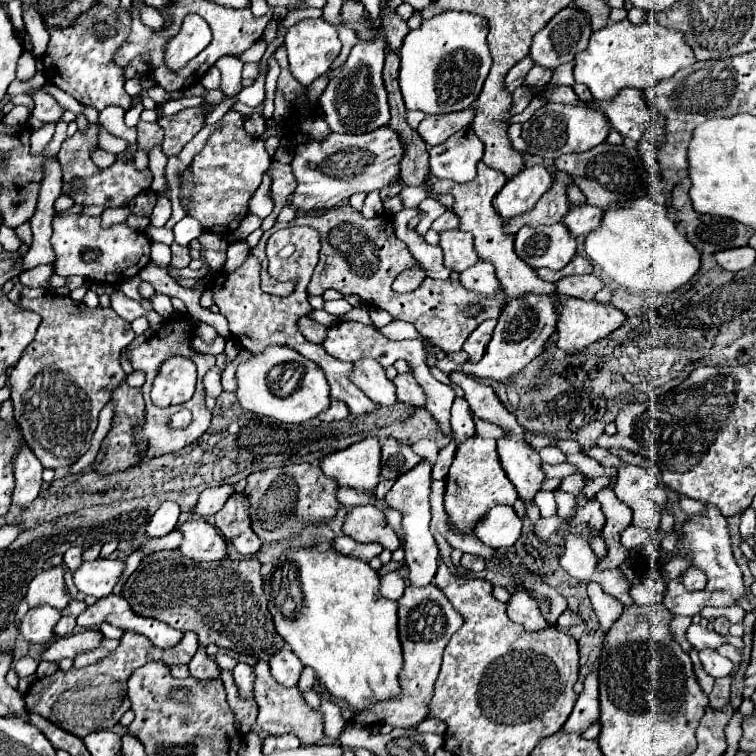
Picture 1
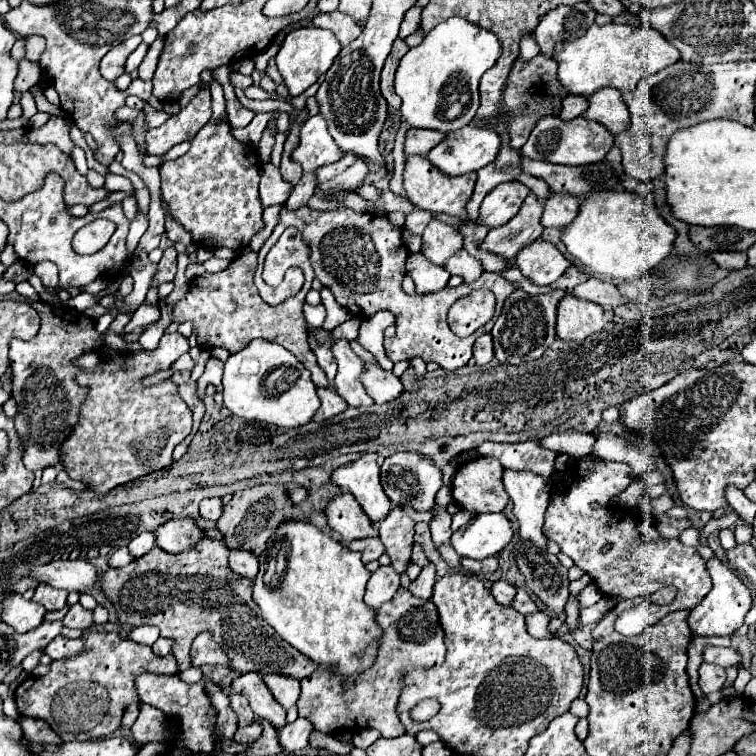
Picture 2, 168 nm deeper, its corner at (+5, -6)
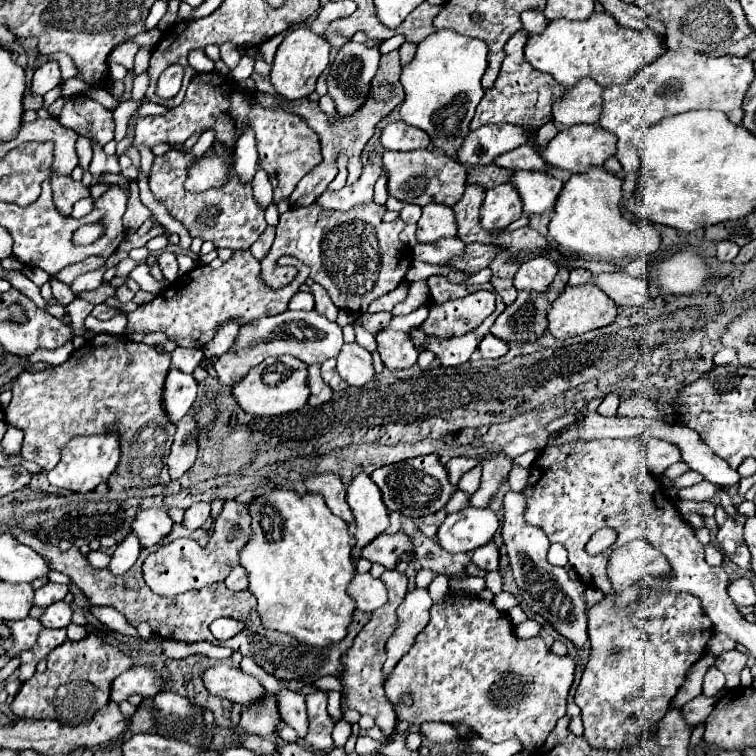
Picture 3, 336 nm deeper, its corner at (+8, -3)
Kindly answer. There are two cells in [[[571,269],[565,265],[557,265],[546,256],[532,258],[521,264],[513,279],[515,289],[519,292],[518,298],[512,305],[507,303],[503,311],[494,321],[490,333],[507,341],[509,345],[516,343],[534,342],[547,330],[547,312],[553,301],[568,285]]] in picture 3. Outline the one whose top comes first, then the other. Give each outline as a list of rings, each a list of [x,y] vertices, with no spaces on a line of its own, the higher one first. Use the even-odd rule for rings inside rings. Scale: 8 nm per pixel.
[[[546,256],[532,258],[518,268],[513,284],[518,292],[533,292],[534,295],[546,295],[554,277],[557,275],[558,265]]]
[[[559,265],[557,275],[551,284],[546,295],[534,295],[533,292],[519,292],[518,298],[512,305],[507,303],[506,310],[503,311],[494,321],[490,333],[507,341],[509,345],[516,343],[534,342],[547,330],[547,312],[553,301],[556,300],[562,290],[568,285],[569,273],[571,269],[565,265]]]

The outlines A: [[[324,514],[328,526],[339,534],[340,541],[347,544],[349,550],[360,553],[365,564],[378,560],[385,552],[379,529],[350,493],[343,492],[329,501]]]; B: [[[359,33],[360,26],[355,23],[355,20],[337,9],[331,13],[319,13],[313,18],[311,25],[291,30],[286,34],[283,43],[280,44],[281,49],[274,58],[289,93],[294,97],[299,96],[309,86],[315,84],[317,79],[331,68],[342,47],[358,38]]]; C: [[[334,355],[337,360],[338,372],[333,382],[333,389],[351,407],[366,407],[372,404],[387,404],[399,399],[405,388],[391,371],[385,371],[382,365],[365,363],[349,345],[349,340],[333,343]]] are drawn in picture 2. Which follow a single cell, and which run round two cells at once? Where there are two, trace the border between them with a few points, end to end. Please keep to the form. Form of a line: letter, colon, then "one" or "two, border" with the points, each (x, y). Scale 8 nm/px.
A: two, border (378, 537), (359, 538), (347, 544)
B: two, border (311, 25), (328, 29), (335, 36), (341, 47)
C: two, border (366, 363), (361, 380), (366, 393), (375, 402)

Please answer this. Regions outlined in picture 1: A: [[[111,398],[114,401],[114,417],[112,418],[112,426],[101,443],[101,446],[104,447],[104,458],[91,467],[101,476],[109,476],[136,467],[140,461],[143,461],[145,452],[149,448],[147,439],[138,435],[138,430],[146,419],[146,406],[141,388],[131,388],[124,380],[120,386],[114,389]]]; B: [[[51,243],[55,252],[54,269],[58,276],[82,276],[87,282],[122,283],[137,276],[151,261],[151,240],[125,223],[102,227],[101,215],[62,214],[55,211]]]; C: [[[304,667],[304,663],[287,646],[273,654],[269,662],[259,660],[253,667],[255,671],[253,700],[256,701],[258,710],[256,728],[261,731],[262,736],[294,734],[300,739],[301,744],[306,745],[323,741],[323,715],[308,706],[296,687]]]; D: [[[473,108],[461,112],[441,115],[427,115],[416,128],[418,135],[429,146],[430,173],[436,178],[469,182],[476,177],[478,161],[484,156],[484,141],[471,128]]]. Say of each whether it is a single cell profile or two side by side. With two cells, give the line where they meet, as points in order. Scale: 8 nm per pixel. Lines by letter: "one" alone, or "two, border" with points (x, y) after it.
A: one
B: one
C: two, border (269, 662), (271, 675), (277, 681), (287, 687), (295, 687)
D: two, border (470, 125), (468, 124), (458, 129), (443, 141), (429, 147)

